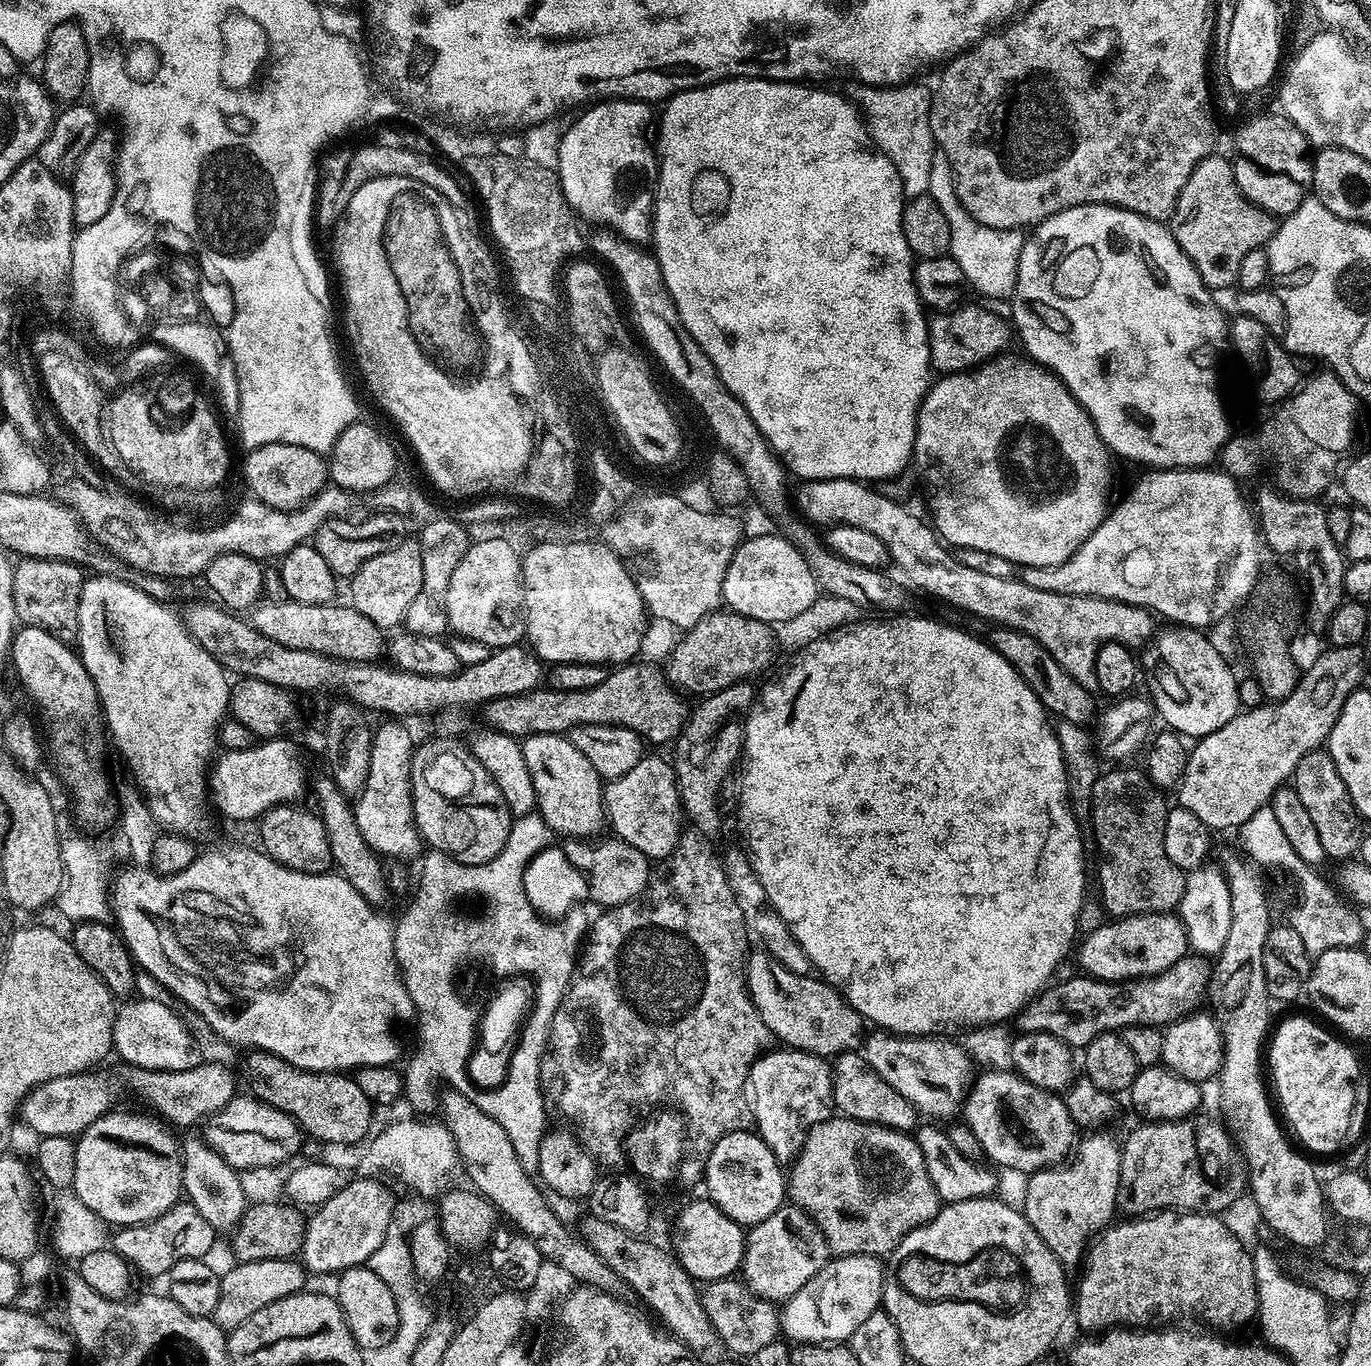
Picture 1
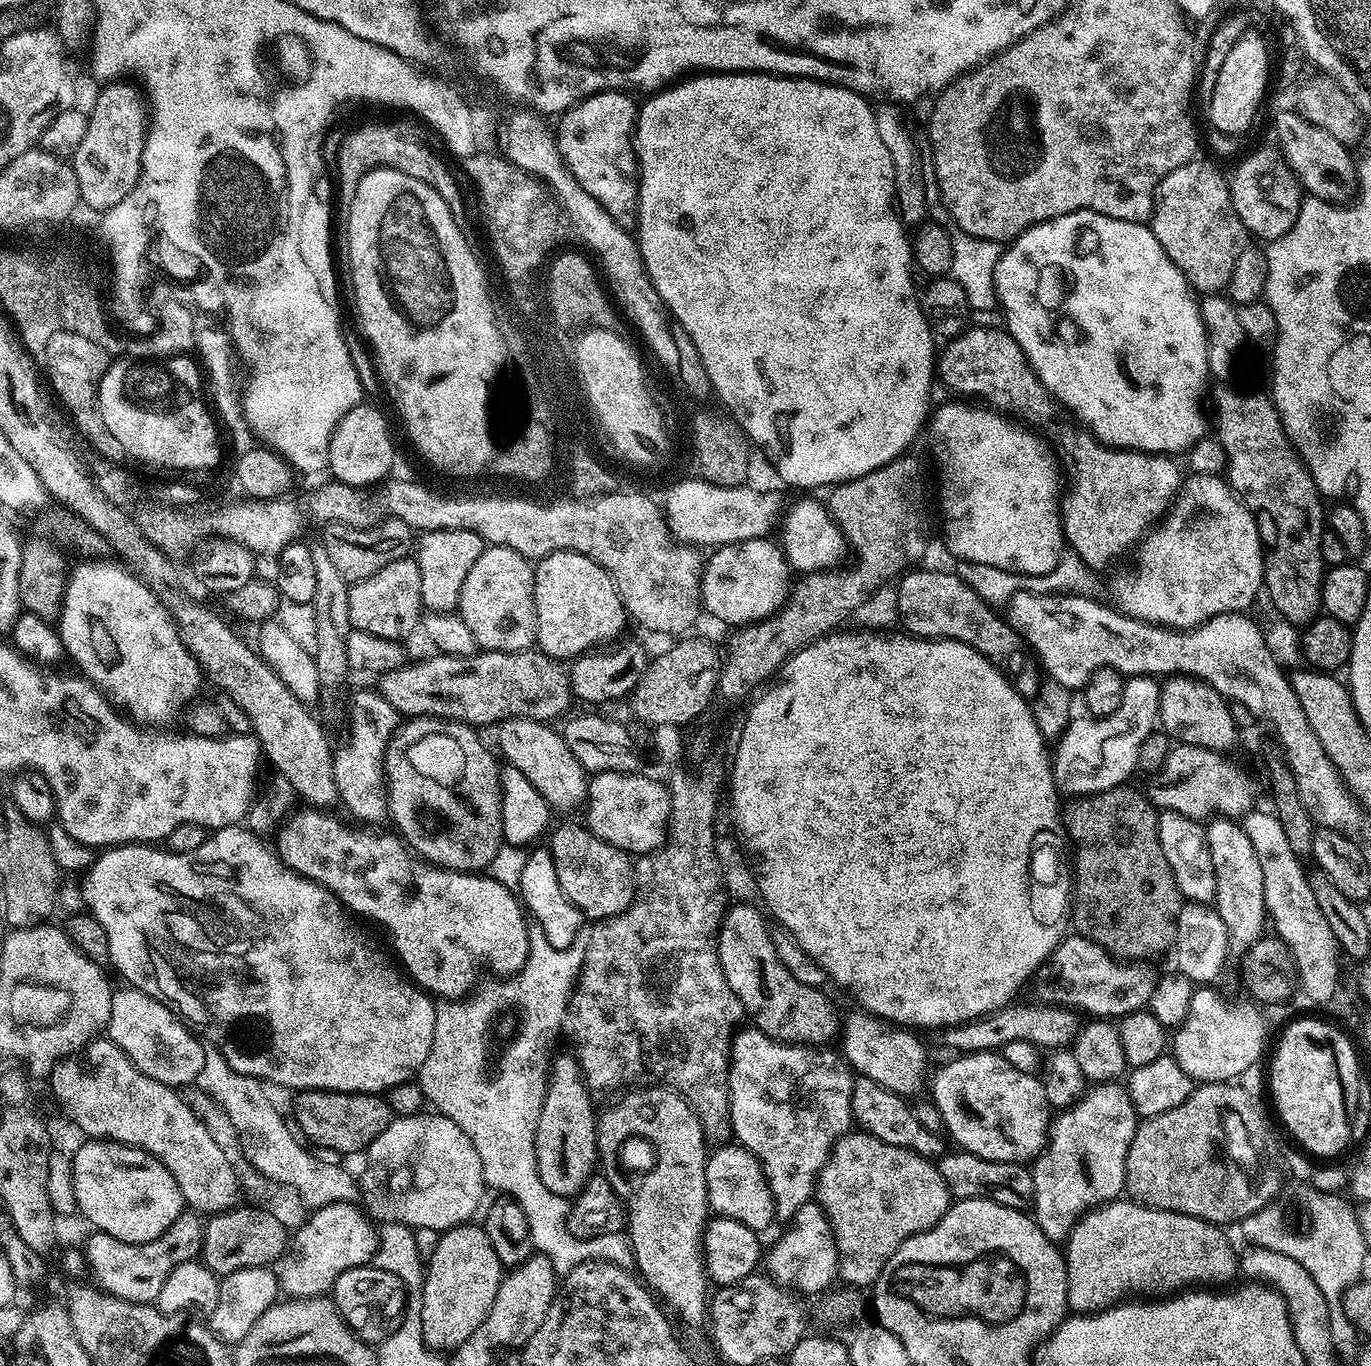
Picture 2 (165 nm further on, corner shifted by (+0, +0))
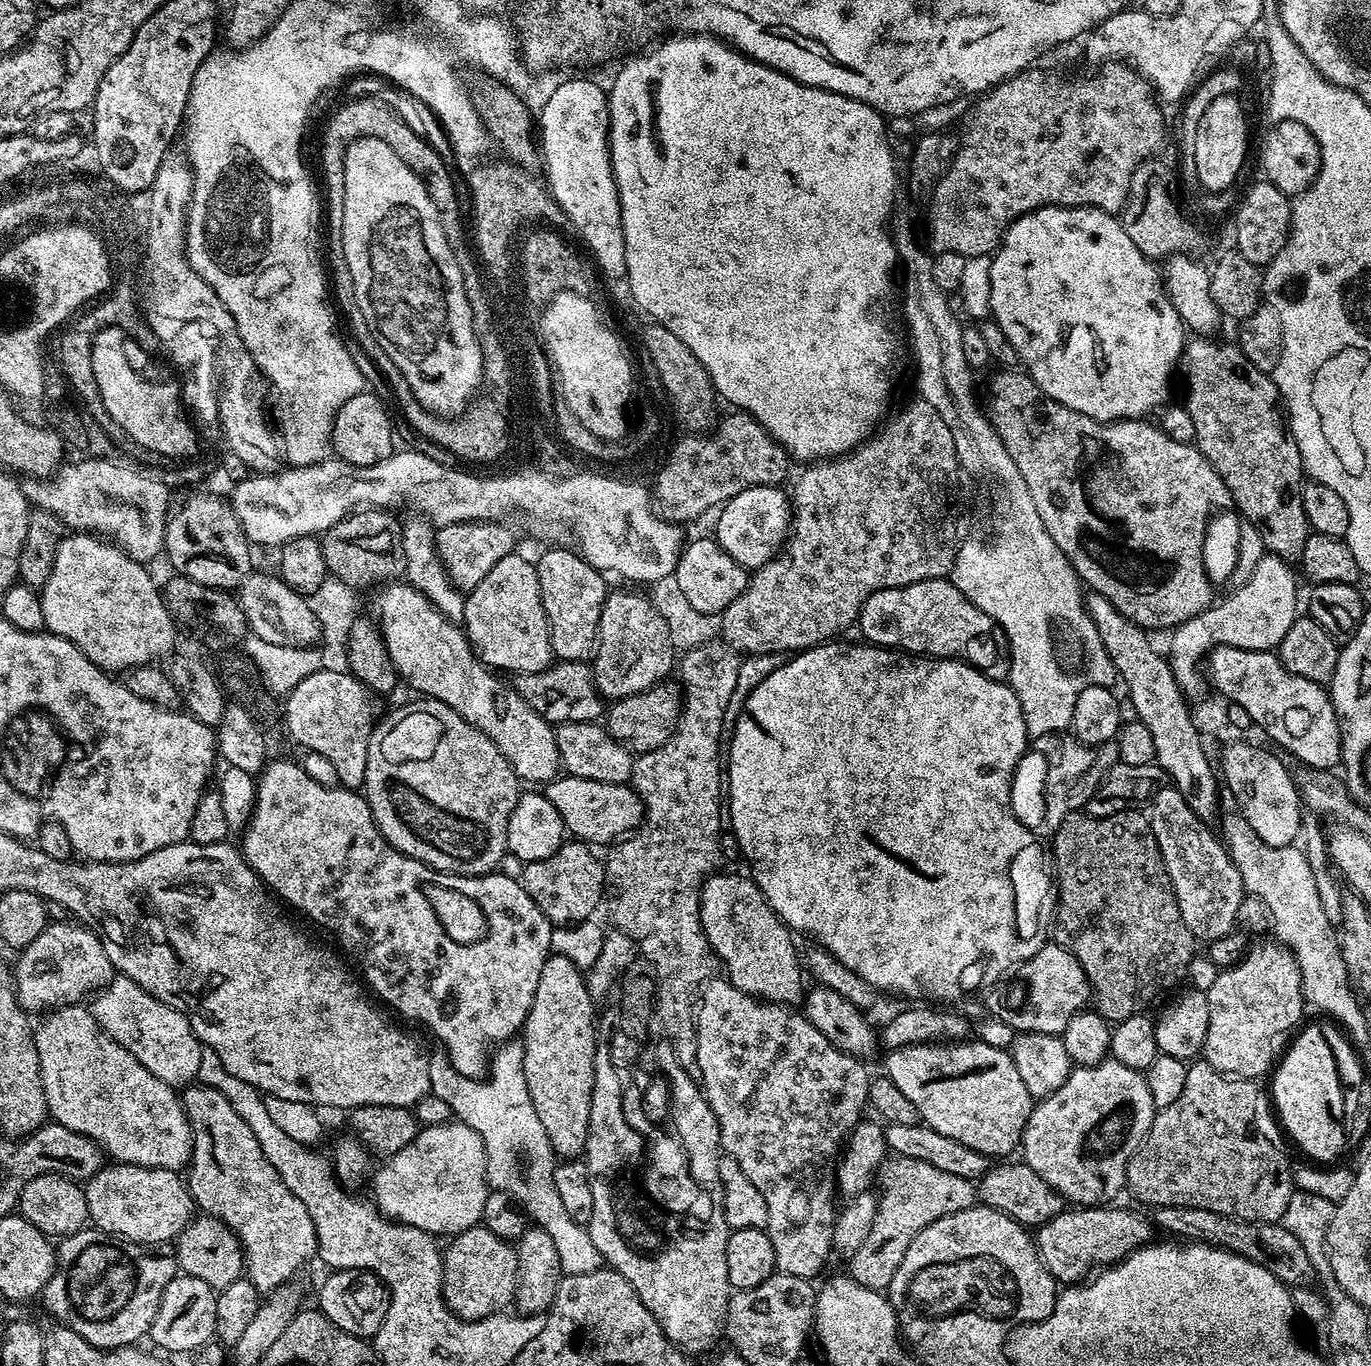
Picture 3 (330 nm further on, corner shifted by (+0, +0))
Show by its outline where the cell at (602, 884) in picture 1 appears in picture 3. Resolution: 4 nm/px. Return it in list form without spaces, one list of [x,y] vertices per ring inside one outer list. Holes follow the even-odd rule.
[[[568,840],[550,858],[524,865],[520,885],[553,925],[564,926],[569,922],[589,919],[592,911],[599,906],[606,889],[606,868],[592,852],[593,849],[583,841]]]

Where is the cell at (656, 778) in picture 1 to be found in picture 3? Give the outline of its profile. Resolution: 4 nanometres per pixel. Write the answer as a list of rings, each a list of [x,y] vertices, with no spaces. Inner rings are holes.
[[[561,774],[548,781],[546,795],[554,810],[558,810],[565,829],[577,841],[583,841],[589,846],[611,845],[635,832],[644,822],[644,804],[636,789],[628,784],[594,782],[590,778]]]

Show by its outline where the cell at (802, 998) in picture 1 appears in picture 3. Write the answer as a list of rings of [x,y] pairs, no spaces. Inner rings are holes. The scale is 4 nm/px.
[[[720,875],[709,876],[700,888],[700,921],[717,961],[728,971],[727,979],[755,1000],[799,1005],[806,995],[806,983],[800,977],[802,960],[796,957],[793,933],[768,905],[755,880],[747,875]]]

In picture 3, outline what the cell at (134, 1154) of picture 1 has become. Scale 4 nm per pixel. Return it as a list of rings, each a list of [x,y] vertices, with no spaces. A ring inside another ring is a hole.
[[[112,1162],[90,1177],[84,1193],[91,1223],[101,1232],[134,1244],[167,1245],[175,1241],[194,1216],[194,1201],[187,1183],[165,1168]]]

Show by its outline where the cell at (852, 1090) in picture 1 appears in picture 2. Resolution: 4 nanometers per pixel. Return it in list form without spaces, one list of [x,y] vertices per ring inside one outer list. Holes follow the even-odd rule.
[[[857,1075],[852,1081],[852,1118],[859,1131],[868,1132],[890,1146],[902,1146],[906,1150],[929,1158],[940,1158],[945,1155],[946,1147],[944,1148],[943,1142],[939,1140],[941,1137],[918,1122],[913,1105],[905,1097],[886,1090],[878,1082],[862,1075]]]

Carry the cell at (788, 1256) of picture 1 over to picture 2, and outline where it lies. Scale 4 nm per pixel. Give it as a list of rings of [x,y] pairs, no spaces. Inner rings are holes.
[[[810,1202],[802,1206],[796,1215],[792,1228],[772,1248],[772,1253],[767,1253],[766,1268],[781,1285],[793,1286],[800,1294],[804,1292],[820,1292],[833,1287],[832,1279],[838,1276],[838,1261],[840,1251],[836,1248],[836,1235],[832,1232],[832,1223],[819,1203]]]

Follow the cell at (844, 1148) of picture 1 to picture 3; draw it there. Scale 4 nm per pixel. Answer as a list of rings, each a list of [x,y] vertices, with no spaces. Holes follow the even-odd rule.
[[[905,1156],[893,1161],[892,1165],[889,1163],[878,1172],[878,1184],[884,1187],[884,1197],[875,1201],[866,1242],[862,1242],[860,1249],[850,1257],[850,1275],[875,1292],[888,1289],[890,1278],[894,1278],[894,1270],[898,1270],[902,1258],[906,1258],[910,1242],[914,1242],[926,1225],[950,1214],[958,1214],[977,1203],[973,1181],[950,1174],[947,1170],[938,1170],[930,1166],[930,1162],[918,1162]]]

